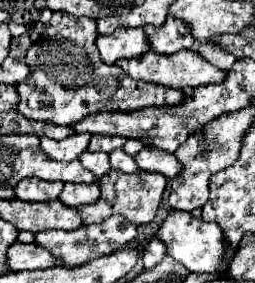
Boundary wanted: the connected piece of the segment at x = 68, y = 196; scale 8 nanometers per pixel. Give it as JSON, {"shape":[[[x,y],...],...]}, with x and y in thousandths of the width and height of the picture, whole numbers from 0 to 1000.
{"shape":[[[259,647],[227,703],[267,731],[306,731],[329,717],[369,717],[369,710],[384,710],[384,696],[392,696],[384,647],[353,647],[353,654]]]}

